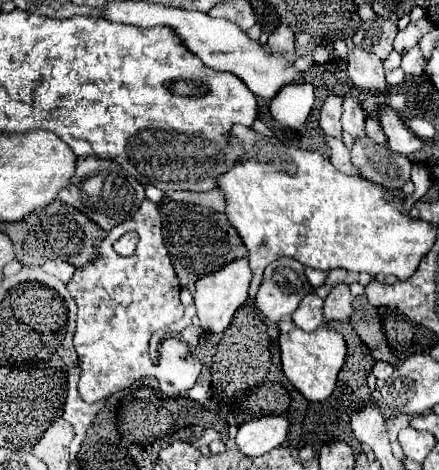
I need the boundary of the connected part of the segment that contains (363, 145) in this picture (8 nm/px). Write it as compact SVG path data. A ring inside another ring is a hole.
M369 138L355 140L351 162L367 180L383 184L387 188L403 188L403 184L409 182L409 158L391 152L387 146L379 146Z

